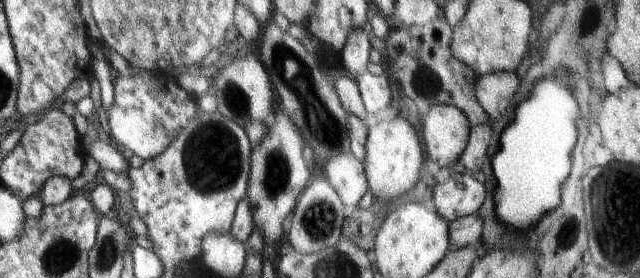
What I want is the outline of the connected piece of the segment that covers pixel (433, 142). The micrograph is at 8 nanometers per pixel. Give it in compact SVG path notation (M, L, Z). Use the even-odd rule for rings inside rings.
M439 103L423 105L421 130L423 130L423 144L426 146L429 162L437 162L439 168L451 171L450 167L455 162L460 162L464 148L467 146L470 125L467 115L456 106Z

